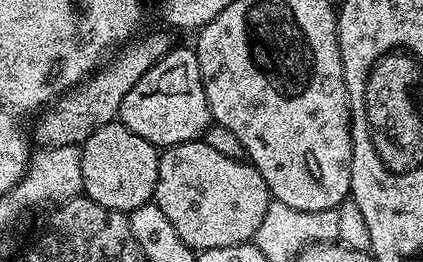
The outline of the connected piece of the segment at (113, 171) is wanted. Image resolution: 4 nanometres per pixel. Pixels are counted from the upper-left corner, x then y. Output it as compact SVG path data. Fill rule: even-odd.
M119 122L94 130L80 148L82 158L83 195L115 212L130 213L155 197L160 152L155 144L138 138Z

